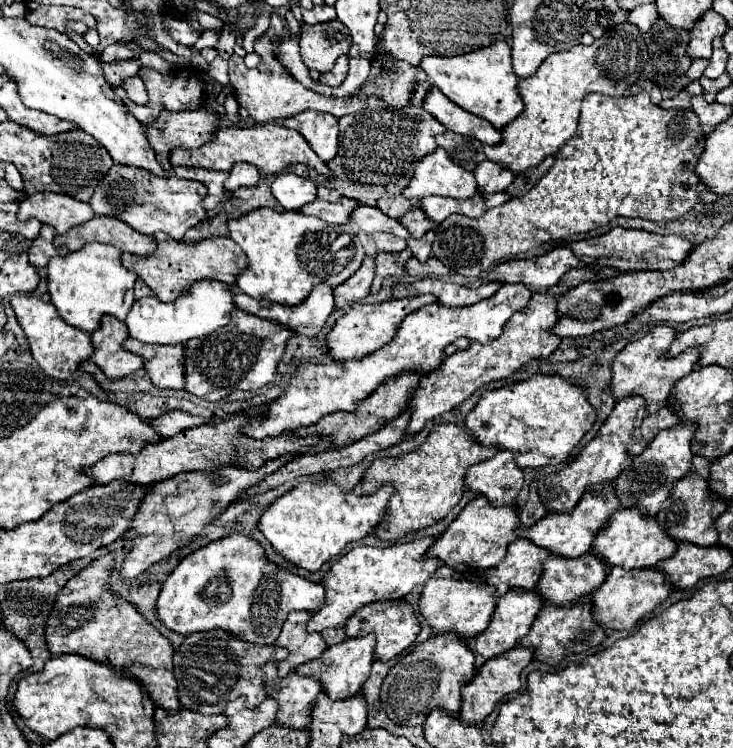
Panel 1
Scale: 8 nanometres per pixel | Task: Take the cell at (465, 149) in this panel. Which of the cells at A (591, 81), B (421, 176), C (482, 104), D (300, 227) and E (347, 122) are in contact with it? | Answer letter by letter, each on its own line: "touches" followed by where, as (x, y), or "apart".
A: touches (483, 152)
B: touches (454, 160)
C: apart
D: apart
E: touches (437, 135)

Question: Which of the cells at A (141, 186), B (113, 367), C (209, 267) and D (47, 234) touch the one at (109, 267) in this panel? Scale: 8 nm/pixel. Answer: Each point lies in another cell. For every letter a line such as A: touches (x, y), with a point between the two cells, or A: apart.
A: apart
B: touches (101, 320)
C: touches (127, 268)
D: touches (54, 256)

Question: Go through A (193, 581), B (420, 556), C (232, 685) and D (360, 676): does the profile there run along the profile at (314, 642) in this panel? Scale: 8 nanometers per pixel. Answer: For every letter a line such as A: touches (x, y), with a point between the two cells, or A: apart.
A: touches (281, 627)
B: touches (310, 632)
C: touches (285, 648)
D: touches (313, 659)

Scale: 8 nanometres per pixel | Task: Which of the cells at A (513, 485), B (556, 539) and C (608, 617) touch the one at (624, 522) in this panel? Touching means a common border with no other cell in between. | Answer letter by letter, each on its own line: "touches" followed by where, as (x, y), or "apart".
A: apart
B: touches (601, 528)
C: touches (632, 568)

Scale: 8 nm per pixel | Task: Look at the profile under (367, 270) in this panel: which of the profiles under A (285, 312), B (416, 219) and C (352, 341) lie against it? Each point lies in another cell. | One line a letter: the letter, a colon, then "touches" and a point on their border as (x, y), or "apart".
A: touches (334, 298)
B: apart
C: touches (353, 303)

